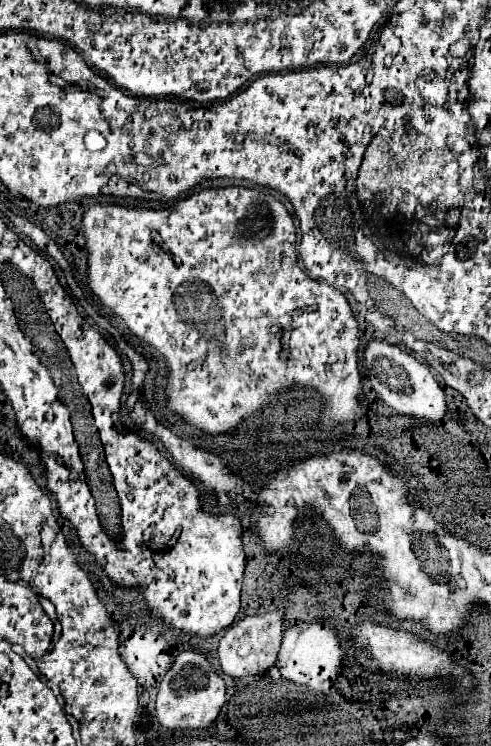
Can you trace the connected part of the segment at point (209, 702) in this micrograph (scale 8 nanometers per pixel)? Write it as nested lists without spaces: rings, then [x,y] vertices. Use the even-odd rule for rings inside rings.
[[[186,650],[176,656],[170,672],[162,678],[160,692],[156,698],[156,714],[164,728],[206,728],[220,714],[226,702],[226,684],[222,676],[212,668],[204,654]]]

